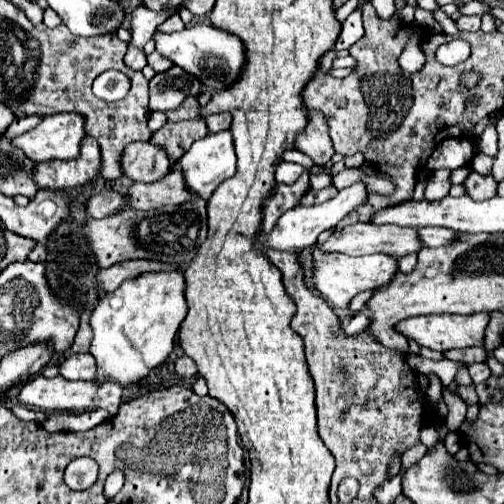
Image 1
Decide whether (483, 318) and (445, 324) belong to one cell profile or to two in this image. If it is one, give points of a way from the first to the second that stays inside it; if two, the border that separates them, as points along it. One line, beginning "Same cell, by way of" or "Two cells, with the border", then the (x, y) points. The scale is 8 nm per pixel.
Same cell, by way of (464, 325)

